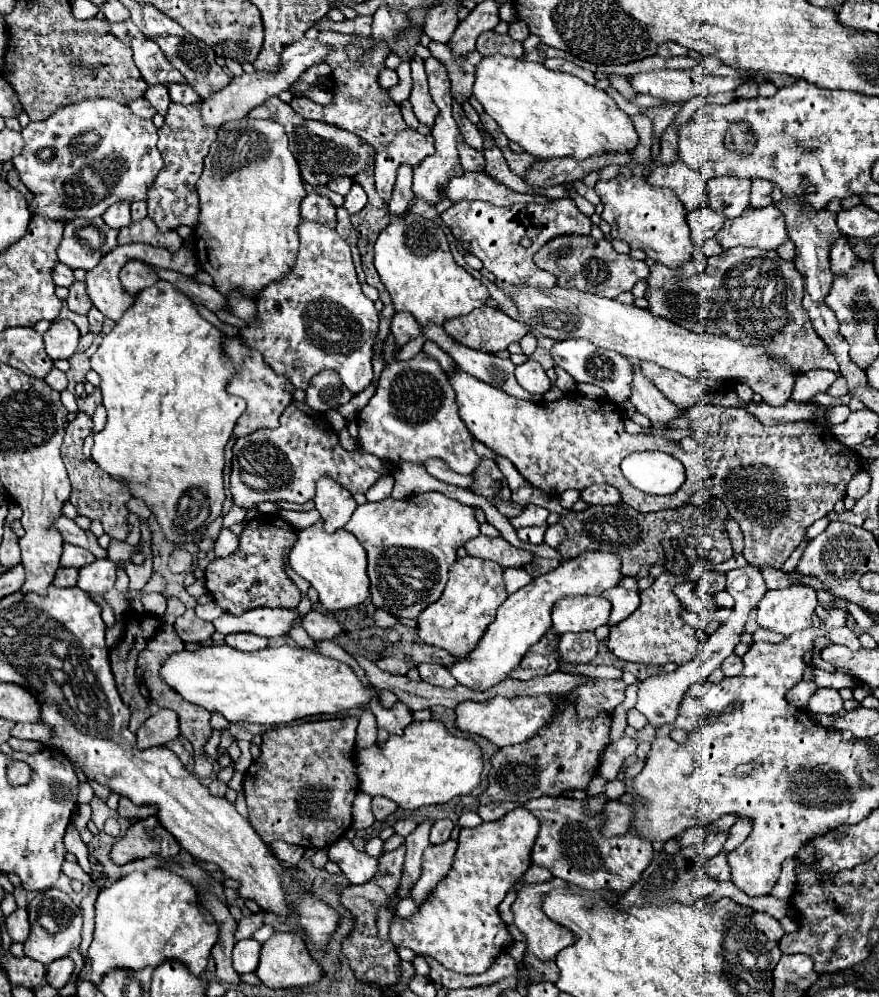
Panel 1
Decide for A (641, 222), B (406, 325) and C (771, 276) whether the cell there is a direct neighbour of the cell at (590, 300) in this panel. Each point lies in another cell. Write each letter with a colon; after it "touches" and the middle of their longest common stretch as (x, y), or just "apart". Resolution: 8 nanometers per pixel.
A: apart
B: apart
C: touches (726, 337)

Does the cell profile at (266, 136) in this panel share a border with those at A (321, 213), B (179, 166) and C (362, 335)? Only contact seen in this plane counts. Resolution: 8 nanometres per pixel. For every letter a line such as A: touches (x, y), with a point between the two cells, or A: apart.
A: touches (300, 204)
B: touches (201, 175)
C: touches (291, 265)

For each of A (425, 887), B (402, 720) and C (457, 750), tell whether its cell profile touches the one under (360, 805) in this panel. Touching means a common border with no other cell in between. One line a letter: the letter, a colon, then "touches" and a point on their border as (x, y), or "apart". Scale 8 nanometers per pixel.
A: apart
B: apart
C: touches (365, 792)

